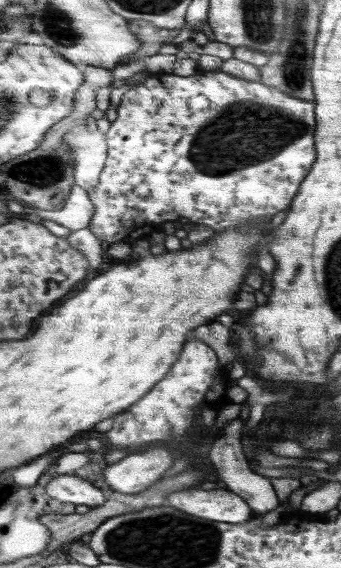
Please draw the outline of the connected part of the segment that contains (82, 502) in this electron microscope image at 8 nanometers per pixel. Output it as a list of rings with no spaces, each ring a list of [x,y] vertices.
[[[75,474],[53,478],[45,487],[45,491],[49,497],[61,503],[72,503],[79,509],[100,506],[107,498],[107,492]]]

